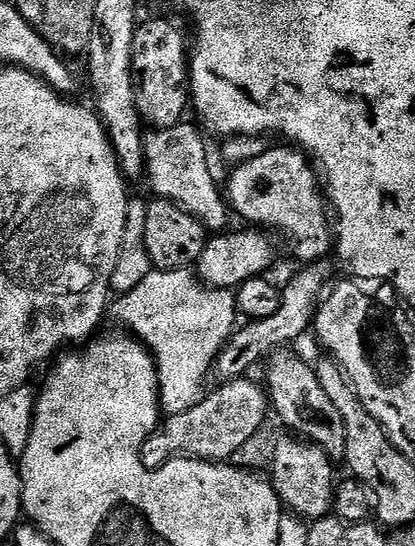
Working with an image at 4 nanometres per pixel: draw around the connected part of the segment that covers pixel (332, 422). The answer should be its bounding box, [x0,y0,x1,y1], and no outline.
[266,349,346,460]

